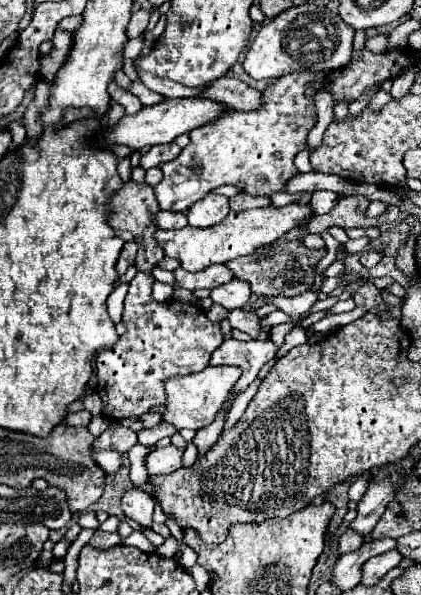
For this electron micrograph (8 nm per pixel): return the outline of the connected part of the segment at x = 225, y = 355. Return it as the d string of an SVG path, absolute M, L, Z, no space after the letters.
M226 340L212 353L209 365L240 366L242 376L236 382L236 390L232 390L234 396L238 396L242 390L248 388L250 382L256 380L258 372L266 362L270 362L278 352L278 346L272 340L250 340L250 342L238 342L238 340Z

